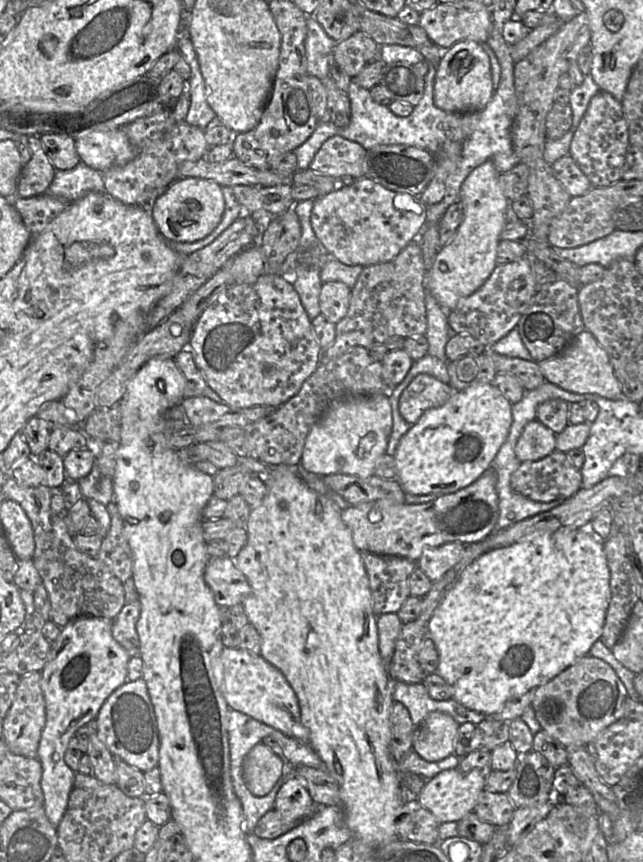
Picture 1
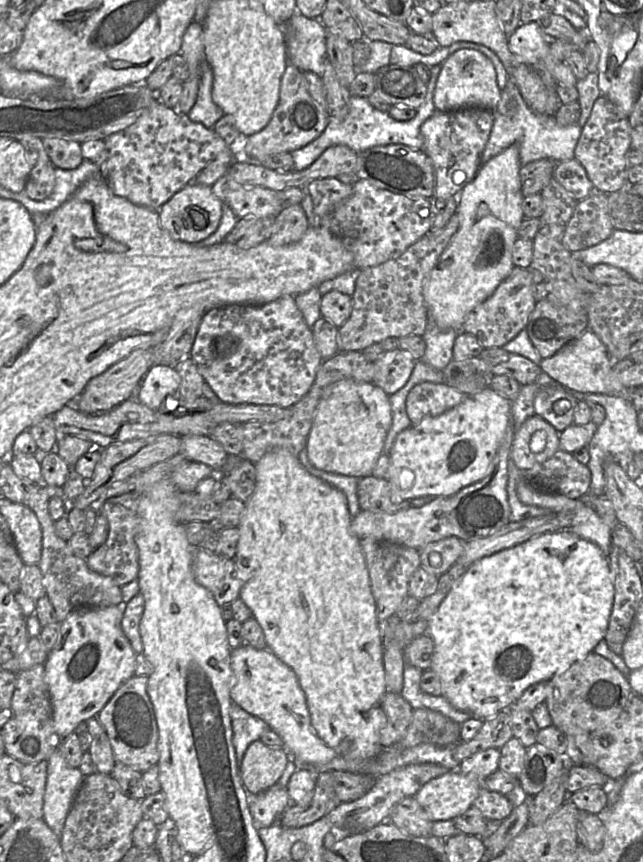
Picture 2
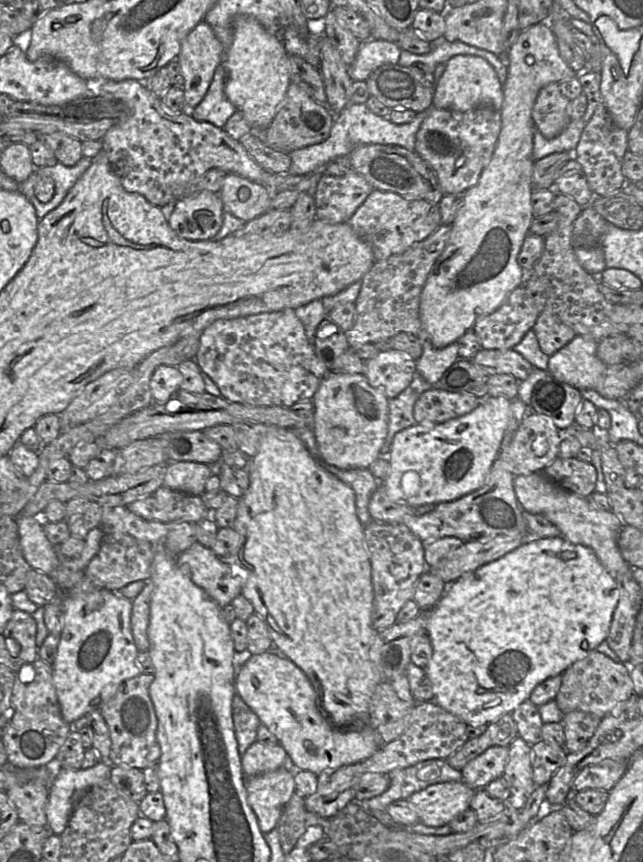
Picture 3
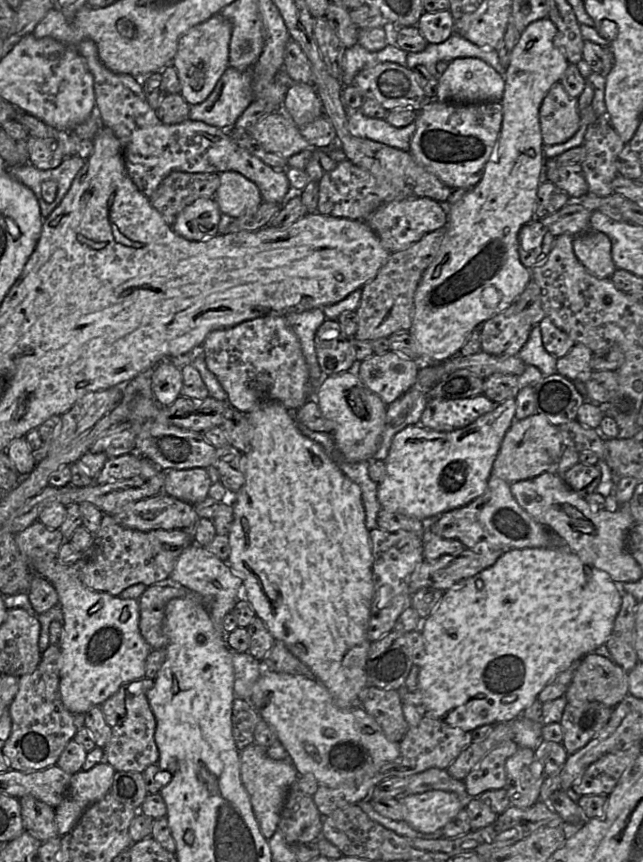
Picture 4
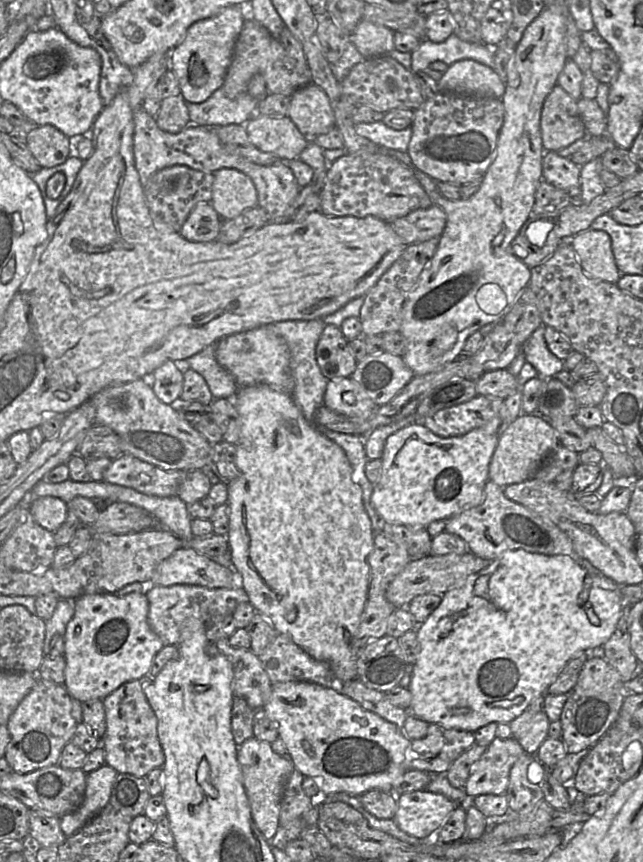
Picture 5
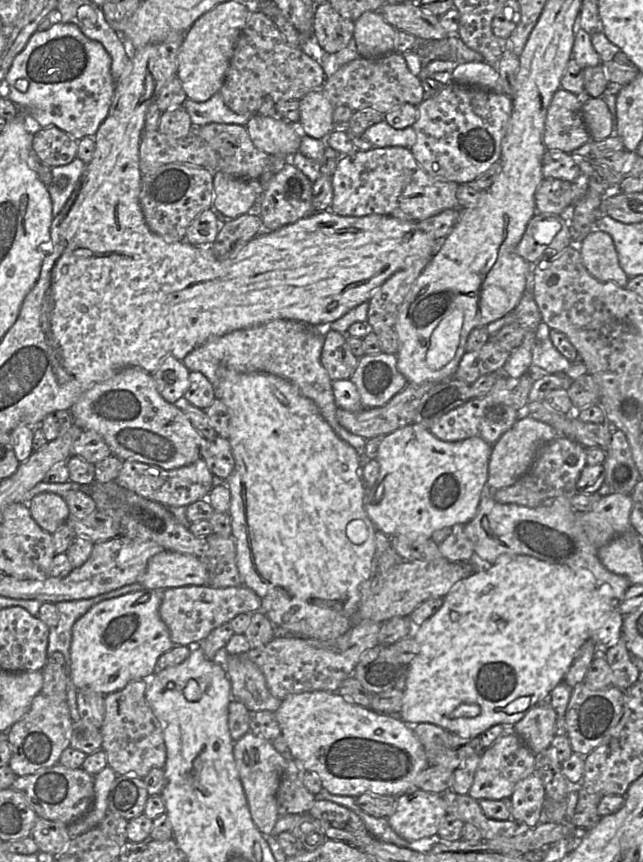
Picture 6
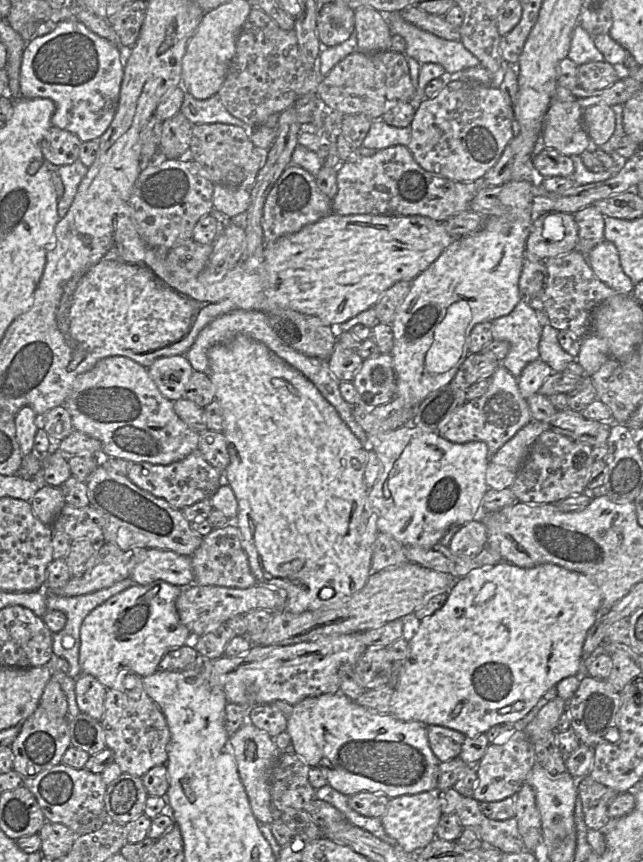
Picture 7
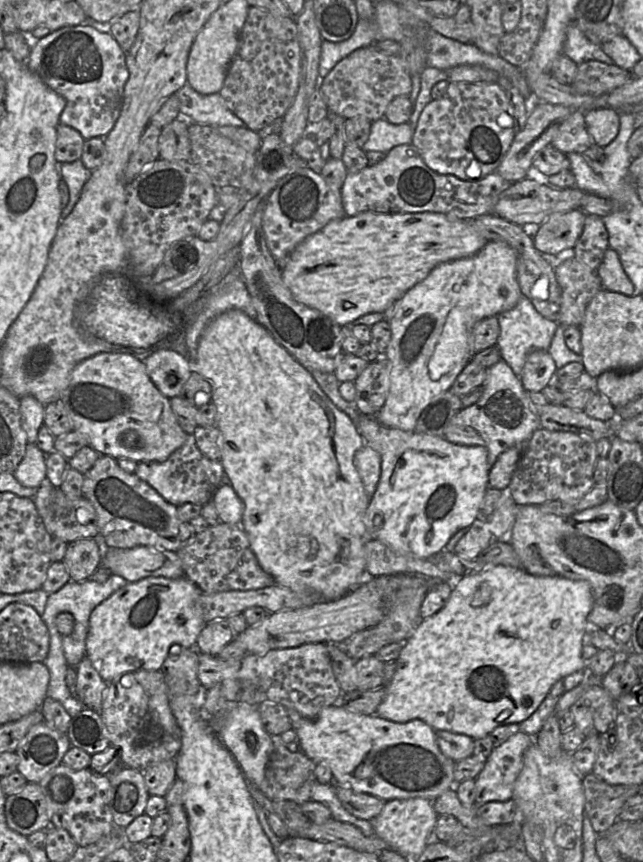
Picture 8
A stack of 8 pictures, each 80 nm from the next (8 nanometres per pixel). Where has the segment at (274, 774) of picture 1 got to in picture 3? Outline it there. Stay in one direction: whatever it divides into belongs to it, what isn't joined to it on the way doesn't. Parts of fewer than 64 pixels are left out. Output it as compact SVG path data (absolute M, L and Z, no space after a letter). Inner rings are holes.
M256 741L242 756L241 766L245 777L250 778L282 768L286 757L287 753L279 743L266 745Z

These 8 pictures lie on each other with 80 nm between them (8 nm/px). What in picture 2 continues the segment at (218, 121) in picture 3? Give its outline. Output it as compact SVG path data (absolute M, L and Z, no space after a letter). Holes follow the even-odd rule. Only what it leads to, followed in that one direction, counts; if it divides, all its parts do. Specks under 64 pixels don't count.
M205 60L202 63L197 99L187 116L192 122L200 123L210 129L224 116L223 110L212 99L212 86L213 71Z

